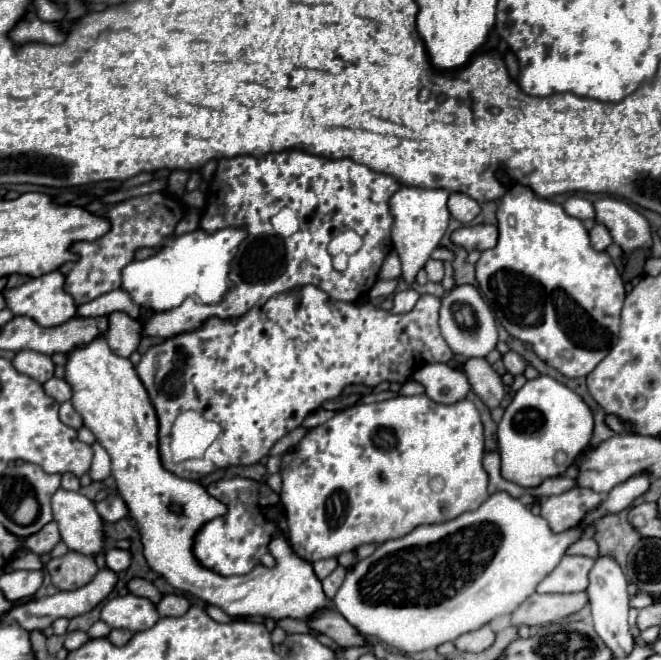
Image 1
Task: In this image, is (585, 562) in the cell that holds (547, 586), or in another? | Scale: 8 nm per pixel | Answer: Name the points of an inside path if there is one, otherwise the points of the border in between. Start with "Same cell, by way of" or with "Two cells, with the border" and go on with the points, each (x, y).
Same cell, by way of (570, 582)

